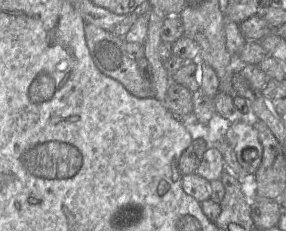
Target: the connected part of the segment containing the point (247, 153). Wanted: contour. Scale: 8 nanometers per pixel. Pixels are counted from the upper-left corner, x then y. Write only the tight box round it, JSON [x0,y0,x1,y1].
[226,121,263,174]

